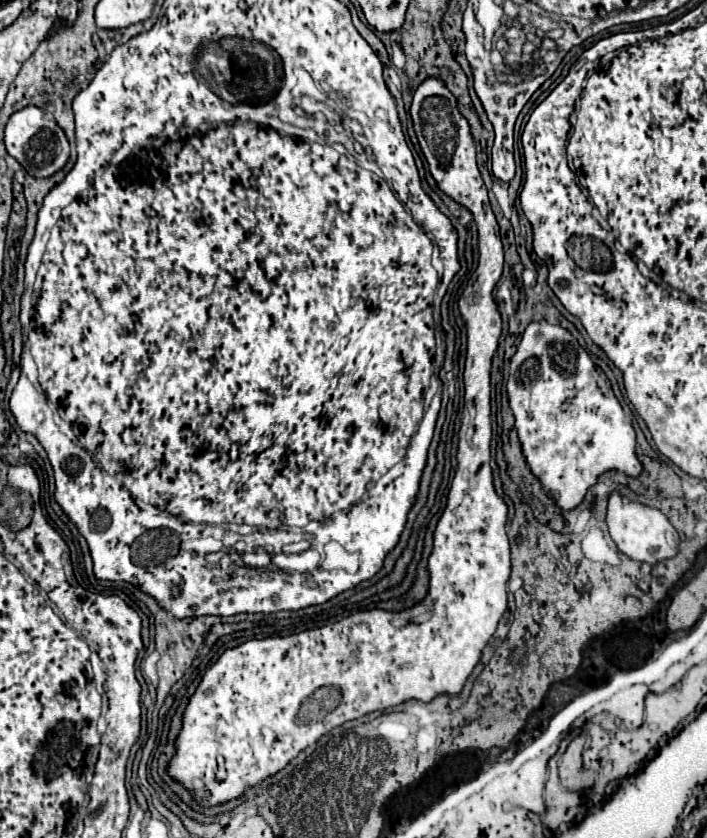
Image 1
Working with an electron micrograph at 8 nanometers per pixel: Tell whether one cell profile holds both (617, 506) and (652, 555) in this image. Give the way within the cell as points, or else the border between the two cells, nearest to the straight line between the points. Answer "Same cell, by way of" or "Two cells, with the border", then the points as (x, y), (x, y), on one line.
Same cell, by way of (625, 514)

